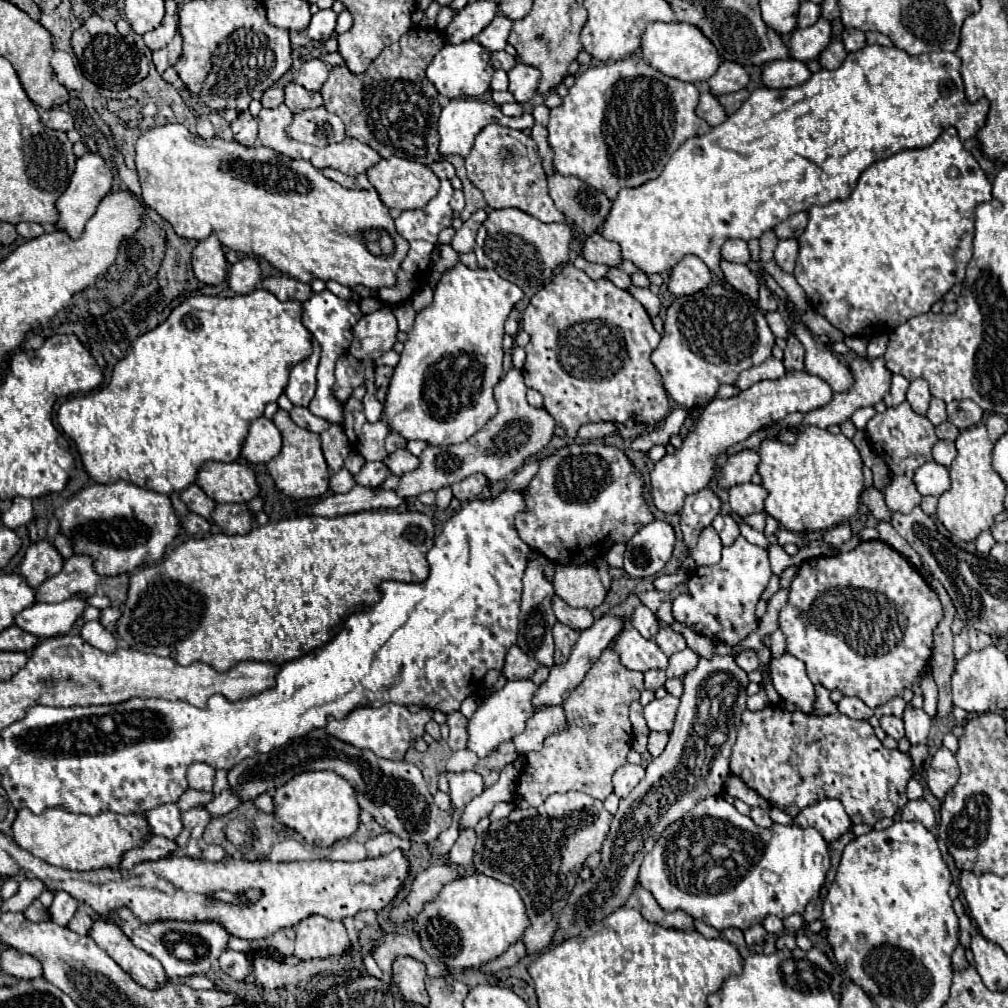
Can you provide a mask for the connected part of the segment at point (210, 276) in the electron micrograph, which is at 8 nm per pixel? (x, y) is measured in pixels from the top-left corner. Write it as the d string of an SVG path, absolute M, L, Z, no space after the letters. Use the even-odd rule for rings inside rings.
M210 235L200 241L192 253L192 269L198 281L206 285L220 285L228 273L228 261L224 257L220 241Z

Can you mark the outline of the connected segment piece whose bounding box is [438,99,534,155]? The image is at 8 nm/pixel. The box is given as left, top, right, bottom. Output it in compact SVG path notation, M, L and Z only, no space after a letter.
M452 99L452 101L448 101L448 105L444 105L442 115L438 119L440 153L444 153L444 155L450 155L450 153L468 155L476 135L490 123L498 123L502 127L512 127L512 129L518 129L518 131L526 131L526 129L532 129L534 117L530 113L524 113L522 117L506 117L500 111L498 105L490 105L490 103L484 103L480 99Z

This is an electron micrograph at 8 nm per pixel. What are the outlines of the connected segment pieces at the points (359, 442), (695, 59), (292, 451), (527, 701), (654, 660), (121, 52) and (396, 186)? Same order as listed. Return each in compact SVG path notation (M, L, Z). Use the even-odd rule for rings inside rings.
M348 397L344 403L344 431L352 443L352 447L366 461L384 461L388 451L384 447L384 439L390 433L390 427L384 419L376 423L368 423L364 417L362 401Z
M672 21L672 23L650 23L642 35L642 57L648 65L660 73L680 81L708 81L720 67L722 59L712 41L694 25Z
M278 409L278 413L272 419L276 423L276 427L282 433L282 451L278 457L274 457L266 467L268 473L272 475L272 479L276 481L276 487L294 499L312 499L312 497L320 497L328 491L328 479L330 479L330 469L324 461L322 449L320 449L320 439L316 433L310 433L308 429L302 429L298 425L294 425L294 421L290 421L288 411Z
M514 679L514 681L506 681L506 685L490 695L472 715L470 725L468 725L468 749L474 751L478 757L488 757L500 743L510 741L512 737L516 737L518 733L524 731L526 721L536 713L536 707L532 705L532 699L538 691L538 685L534 685L532 679Z
M628 627L618 635L614 651L620 657L620 663L630 671L646 673L650 669L668 667L668 657L660 651L660 647L654 641L644 639L634 627Z
M92 15L80 29L74 31L72 49L78 57L84 77L102 89L124 91L148 75L146 55L140 53L134 45L126 43L126 39L116 31L116 25L112 21L106 21L98 15Z
M388 157L388 159L380 159L376 165L372 165L366 171L370 183L376 187L382 203L390 209L398 209L398 211L406 211L406 209L418 209L422 205L426 205L434 193L438 193L438 177L432 173L430 167L416 163L416 161L408 161L408 159L400 159L400 157Z

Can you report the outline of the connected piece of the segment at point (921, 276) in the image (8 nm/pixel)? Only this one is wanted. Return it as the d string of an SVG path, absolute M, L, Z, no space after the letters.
M948 127L930 147L906 149L870 165L848 199L810 207L810 221L798 239L800 253L794 277L806 291L814 311L844 335L888 333L910 317L928 313L954 283L964 281L964 269L972 257L976 207L990 201L990 197L992 183L972 153L964 149L956 129Z

